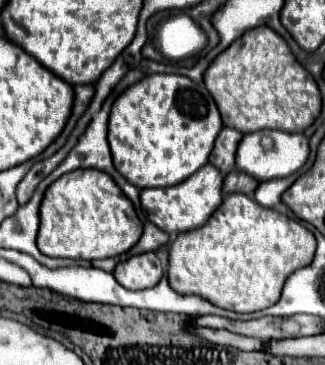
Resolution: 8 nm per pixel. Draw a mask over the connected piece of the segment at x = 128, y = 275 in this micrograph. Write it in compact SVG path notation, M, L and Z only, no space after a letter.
M154 252L130 256L114 268L114 278L128 290L144 290L158 284L162 278L162 262Z

